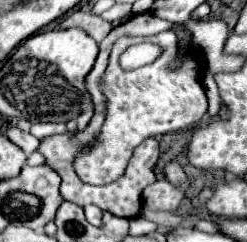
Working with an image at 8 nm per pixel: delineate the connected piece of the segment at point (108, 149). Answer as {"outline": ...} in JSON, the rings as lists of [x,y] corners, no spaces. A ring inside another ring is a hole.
{"outline":[[[172,30],[150,38],[122,36],[114,42],[110,64],[102,80],[102,92],[106,92],[108,98],[106,122],[102,126],[100,138],[76,160],[76,172],[82,180],[86,180],[88,184],[110,184],[122,176],[130,160],[130,154],[144,138],[190,128],[192,124],[198,124],[202,120],[202,116],[206,114],[206,92],[204,86],[200,84],[201,56],[193,53],[192,56],[189,54],[187,59],[187,53],[180,70],[168,70],[166,64],[176,56],[176,50],[178,50],[178,37]],[[144,40],[164,48],[162,56],[158,56],[154,62],[142,68],[122,70],[118,62],[120,54],[128,46]]]}

